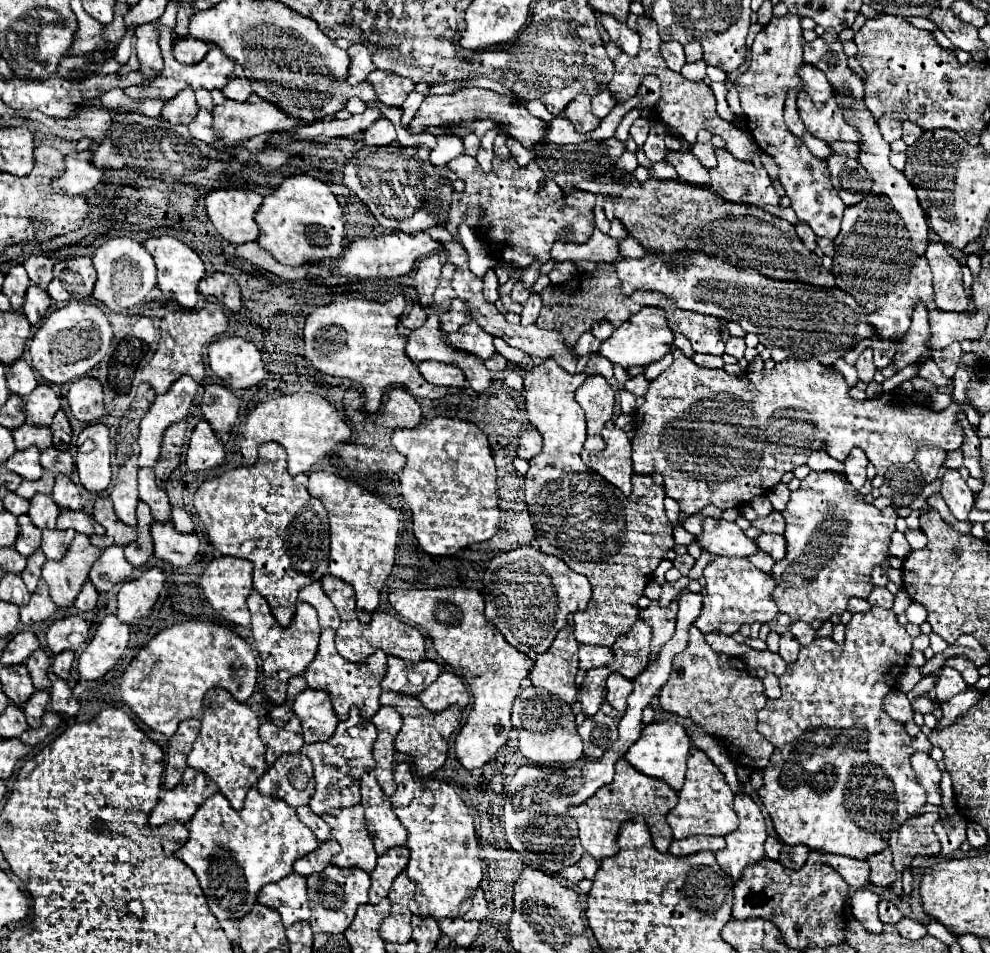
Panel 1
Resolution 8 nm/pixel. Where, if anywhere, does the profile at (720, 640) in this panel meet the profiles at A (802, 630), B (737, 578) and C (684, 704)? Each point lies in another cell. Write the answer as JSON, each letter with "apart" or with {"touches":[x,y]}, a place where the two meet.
{"A":"apart","B":{"touches":[718,632]},"C":{"touches":[716,650]}}

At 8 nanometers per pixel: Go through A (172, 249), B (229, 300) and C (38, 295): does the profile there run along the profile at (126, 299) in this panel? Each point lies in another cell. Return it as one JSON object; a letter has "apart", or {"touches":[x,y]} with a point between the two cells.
{"A":{"touches":[153,260]},"B":"apart","C":"apart"}

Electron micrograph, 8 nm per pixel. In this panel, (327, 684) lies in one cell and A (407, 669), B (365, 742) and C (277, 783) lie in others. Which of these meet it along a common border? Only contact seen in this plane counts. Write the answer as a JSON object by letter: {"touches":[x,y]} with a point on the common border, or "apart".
{"A":{"touches":[385,674]},"B":{"touches":[359,714]},"C":"apart"}

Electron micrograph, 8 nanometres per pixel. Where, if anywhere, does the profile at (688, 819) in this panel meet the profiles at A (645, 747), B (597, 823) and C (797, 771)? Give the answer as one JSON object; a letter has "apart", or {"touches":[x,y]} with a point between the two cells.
{"A":{"touches":[685,769]},"B":{"touches":[667,814]},"C":"apart"}

